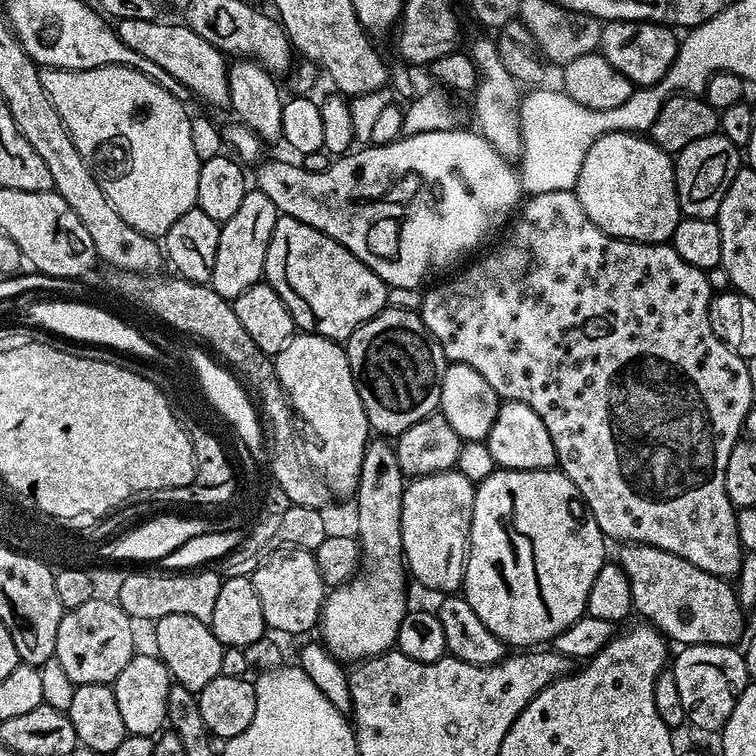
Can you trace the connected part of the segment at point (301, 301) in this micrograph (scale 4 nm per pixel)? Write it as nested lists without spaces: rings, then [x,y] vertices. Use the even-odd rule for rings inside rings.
[[[283,214],[277,215],[274,234],[270,234],[263,279],[274,290],[278,290],[278,298],[286,302],[286,310],[290,310],[301,333],[324,336],[327,340],[347,341],[354,334],[354,330],[358,330],[358,326],[383,312],[387,305],[389,285],[382,278],[378,278],[374,270],[370,270],[334,238],[314,230],[314,226],[306,226],[306,222],[298,222],[298,218]]]

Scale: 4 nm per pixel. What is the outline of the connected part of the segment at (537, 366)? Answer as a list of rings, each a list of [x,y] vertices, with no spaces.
[[[554,190],[528,196],[499,240],[497,248],[489,247],[476,258],[481,260],[473,259],[460,270],[465,272],[457,271],[448,278],[453,280],[433,283],[427,289],[429,292],[423,293],[418,311],[426,330],[438,342],[438,346],[442,346],[445,361],[474,366],[474,370],[478,370],[478,374],[482,374],[482,378],[494,386],[501,401],[526,402],[526,406],[530,406],[530,410],[542,418],[556,447],[559,471],[564,472],[570,482],[574,482],[594,522],[598,522],[600,531],[609,541],[658,546],[658,550],[670,550],[670,554],[678,554],[678,558],[694,562],[698,570],[725,578],[739,576],[744,552],[738,538],[736,509],[726,494],[726,462],[730,462],[730,450],[741,439],[744,419],[754,403],[754,386],[750,382],[748,360],[728,349],[711,328],[710,306],[714,289],[708,285],[709,273],[703,268],[690,266],[690,262],[686,262],[672,249],[671,243],[643,244],[606,234],[588,217],[586,210],[582,210],[582,202],[578,202],[575,191]]]

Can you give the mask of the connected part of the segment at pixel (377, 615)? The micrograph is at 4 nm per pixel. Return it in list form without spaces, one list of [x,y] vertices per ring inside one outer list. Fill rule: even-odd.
[[[384,438],[369,439],[354,497],[354,532],[360,542],[362,567],[347,584],[341,584],[325,595],[318,625],[318,632],[324,635],[324,647],[341,662],[368,660],[389,651],[398,638],[402,618],[410,611],[410,580],[400,550],[405,483],[406,477],[398,466],[395,447]]]

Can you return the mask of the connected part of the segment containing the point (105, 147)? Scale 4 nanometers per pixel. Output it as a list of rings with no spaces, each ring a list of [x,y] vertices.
[[[122,65],[77,72],[44,68],[40,76],[46,94],[57,108],[74,146],[78,146],[78,154],[82,154],[86,166],[94,174],[97,186],[131,228],[160,238],[170,230],[170,226],[174,226],[174,222],[178,222],[178,218],[182,218],[182,214],[196,207],[202,162],[198,154],[194,154],[190,139],[192,116],[184,109],[185,105],[162,85],[156,84],[146,74]]]

